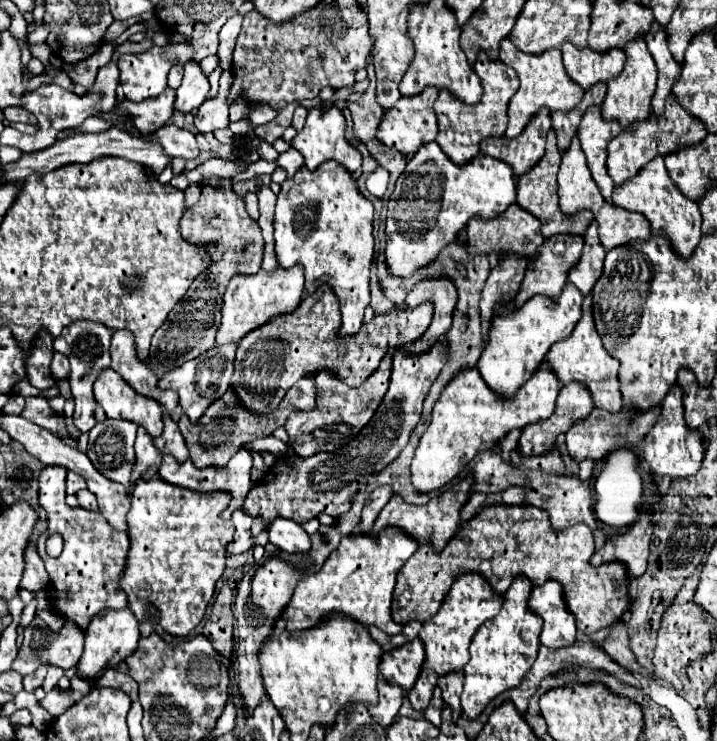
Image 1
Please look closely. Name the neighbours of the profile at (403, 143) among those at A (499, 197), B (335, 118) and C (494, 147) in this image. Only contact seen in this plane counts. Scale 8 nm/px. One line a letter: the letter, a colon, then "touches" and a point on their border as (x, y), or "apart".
A: touches (421, 146)
B: apart
C: apart

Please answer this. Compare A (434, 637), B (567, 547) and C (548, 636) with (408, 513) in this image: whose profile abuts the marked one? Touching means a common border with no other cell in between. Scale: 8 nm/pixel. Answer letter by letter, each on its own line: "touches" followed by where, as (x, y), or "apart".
A: apart
B: touches (443, 547)
C: apart

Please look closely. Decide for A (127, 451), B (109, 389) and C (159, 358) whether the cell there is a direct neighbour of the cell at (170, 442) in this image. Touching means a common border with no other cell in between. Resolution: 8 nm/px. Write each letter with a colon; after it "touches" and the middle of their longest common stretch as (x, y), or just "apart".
A: apart
B: touches (162, 425)
C: apart

